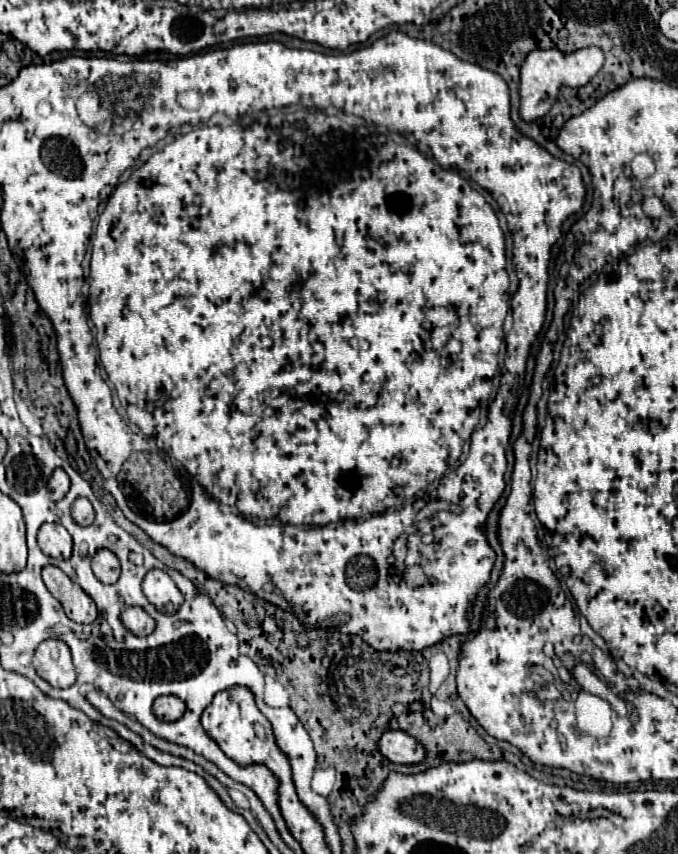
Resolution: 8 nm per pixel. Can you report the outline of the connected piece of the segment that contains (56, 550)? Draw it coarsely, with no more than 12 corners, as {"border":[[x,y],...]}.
{"border":[[44,523],[38,545],[52,559],[68,559],[72,539],[60,523]]}

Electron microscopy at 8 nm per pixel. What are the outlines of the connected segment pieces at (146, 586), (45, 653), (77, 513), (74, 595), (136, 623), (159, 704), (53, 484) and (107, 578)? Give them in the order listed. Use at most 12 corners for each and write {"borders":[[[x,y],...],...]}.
{"borders":[[[160,569],[148,571],[144,595],[160,613],[176,613],[184,601]],[[60,639],[38,645],[32,665],[52,687],[76,683],[70,649]],[[84,497],[72,503],[72,519],[88,527],[94,523],[92,503]],[[54,565],[42,569],[48,591],[76,623],[94,623],[94,601]],[[128,607],[120,619],[132,635],[154,631],[154,619],[142,607]],[[174,695],[154,701],[152,711],[160,721],[176,721],[186,705]],[[56,469],[48,481],[52,501],[60,501],[70,489],[70,477]],[[112,551],[92,557],[92,571],[102,583],[116,583],[120,563]]]}

